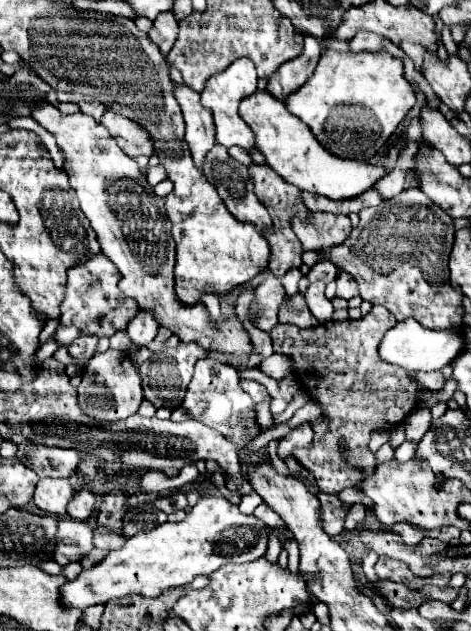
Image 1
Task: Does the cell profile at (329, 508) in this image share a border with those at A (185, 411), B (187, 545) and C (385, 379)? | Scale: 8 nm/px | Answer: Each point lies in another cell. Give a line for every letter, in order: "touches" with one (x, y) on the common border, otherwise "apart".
A: apart
B: apart
C: touches (328, 493)

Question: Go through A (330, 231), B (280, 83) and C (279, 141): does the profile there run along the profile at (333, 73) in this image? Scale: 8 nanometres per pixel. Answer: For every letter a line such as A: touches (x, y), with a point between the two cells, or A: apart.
A: apart
B: touches (308, 79)
C: touches (318, 140)

